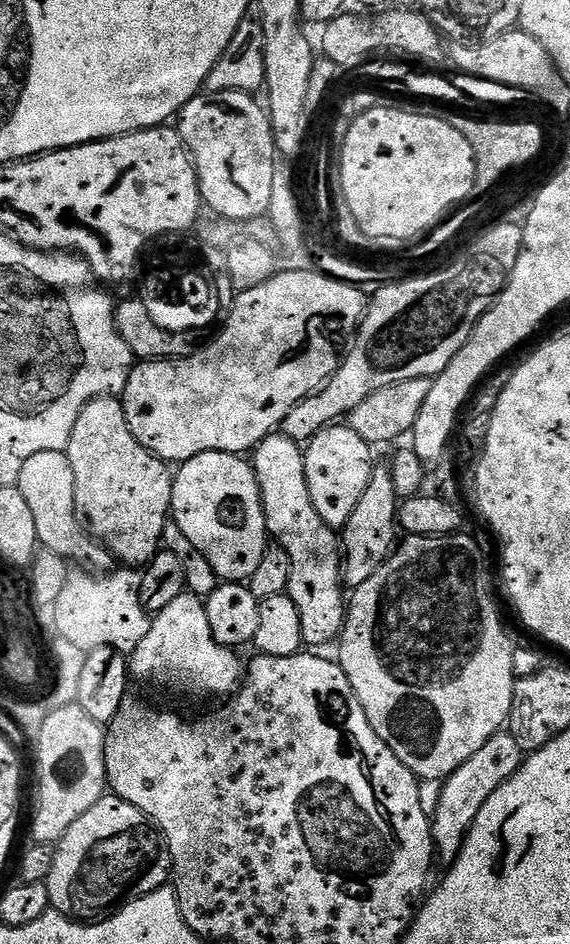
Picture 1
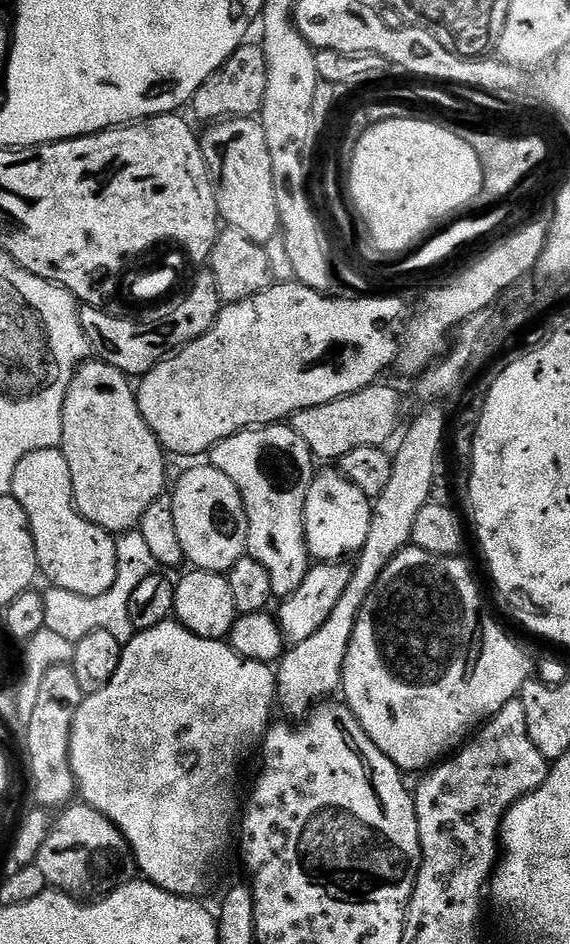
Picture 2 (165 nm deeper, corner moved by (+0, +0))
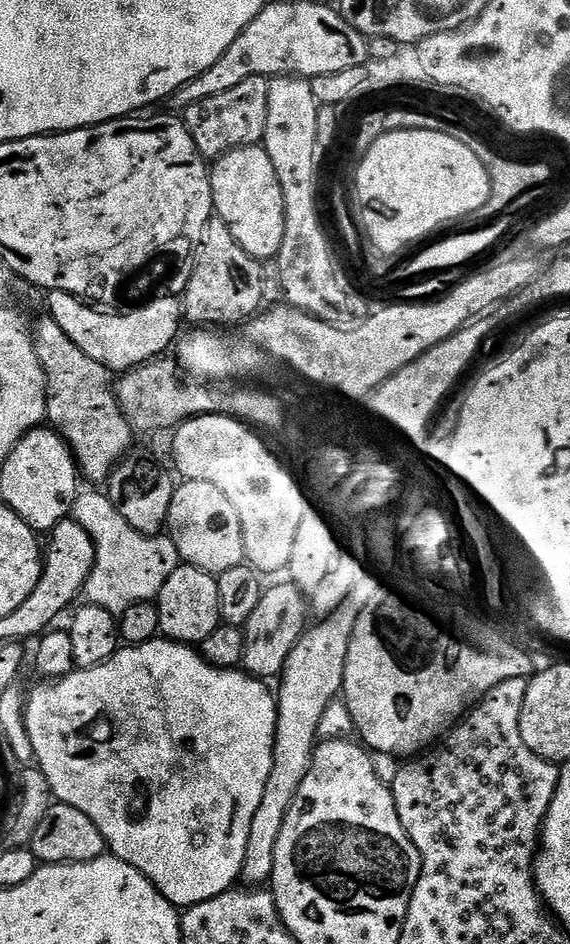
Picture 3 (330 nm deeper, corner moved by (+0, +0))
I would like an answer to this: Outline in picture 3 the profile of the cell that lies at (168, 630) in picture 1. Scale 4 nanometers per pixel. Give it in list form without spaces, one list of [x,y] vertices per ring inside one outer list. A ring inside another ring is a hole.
[[[157,638],[145,644],[121,646],[106,662],[93,668],[73,670],[55,682],[40,682],[24,701],[25,733],[29,735],[35,756],[35,767],[46,774],[53,797],[74,810],[82,810],[102,830],[107,851],[122,862],[134,866],[177,909],[193,908],[198,902],[218,898],[218,894],[232,891],[240,880],[240,871],[246,862],[246,842],[250,842],[250,822],[262,802],[266,778],[274,762],[276,741],[276,697],[265,681],[248,675],[243,670],[215,668],[195,647],[177,644],[167,638]]]

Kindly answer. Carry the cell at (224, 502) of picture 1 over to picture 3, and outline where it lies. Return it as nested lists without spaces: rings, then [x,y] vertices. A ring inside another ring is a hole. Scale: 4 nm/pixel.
[[[184,480],[175,485],[166,528],[171,535],[174,546],[178,546],[181,561],[192,564],[198,570],[219,574],[231,568],[241,567],[245,563],[242,526],[238,522],[238,514],[234,514],[234,506],[230,506],[226,494],[222,494],[222,490],[210,486],[210,482]]]

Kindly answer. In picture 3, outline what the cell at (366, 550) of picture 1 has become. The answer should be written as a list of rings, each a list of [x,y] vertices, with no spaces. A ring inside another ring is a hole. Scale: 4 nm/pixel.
[[[291,582],[265,587],[258,598],[254,614],[244,623],[244,662],[243,671],[258,680],[272,682],[284,671],[284,663],[294,650],[294,646],[309,627],[310,621],[304,617],[306,605],[303,597]]]

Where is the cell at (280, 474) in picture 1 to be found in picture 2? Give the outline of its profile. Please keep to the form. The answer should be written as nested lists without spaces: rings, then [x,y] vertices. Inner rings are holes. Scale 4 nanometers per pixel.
[[[281,422],[235,432],[218,441],[212,447],[210,463],[213,468],[222,470],[222,474],[238,486],[238,494],[242,494],[248,519],[247,555],[266,566],[273,597],[294,595],[310,571],[304,507],[314,475],[312,451],[295,430]]]

